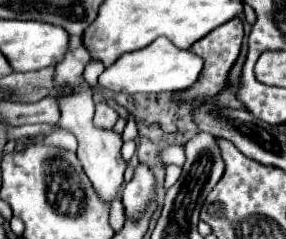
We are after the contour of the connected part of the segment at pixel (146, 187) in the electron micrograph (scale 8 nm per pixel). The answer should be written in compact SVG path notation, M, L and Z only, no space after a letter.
M141 162L135 168L133 180L127 182L123 188L123 204L125 204L125 216L127 218L137 218L145 210L147 200L153 194L153 188L155 188L153 172L147 164Z

